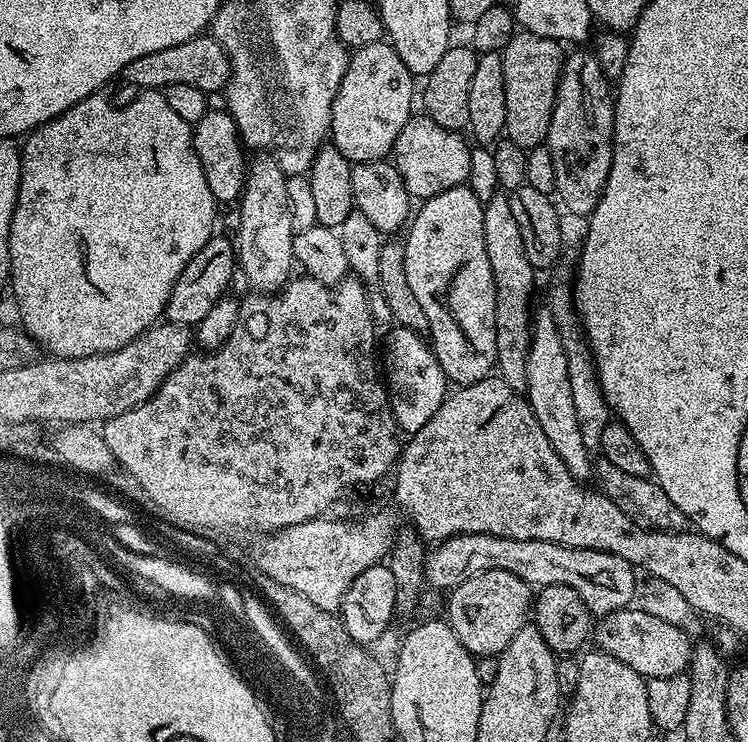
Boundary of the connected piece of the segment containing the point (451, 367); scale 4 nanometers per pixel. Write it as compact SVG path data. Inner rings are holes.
M467 186L459 188L451 188L450 190L442 190L442 194L434 194L428 200L423 201L415 209L414 215L411 217L410 223L407 225L406 233L408 237L403 237L404 256L418 256L420 248L424 248L424 242L434 242L434 240L462 240L468 250L468 254L472 254L474 264L470 264L470 268L466 268L464 280L458 278L458 282L462 282L460 292L460 306L462 310L466 308L466 312L472 314L472 324L462 324L460 314L450 314L452 316L452 326L428 326L427 335L431 337L436 332L442 330L452 330L456 332L456 326L462 332L462 338L466 340L466 344L431 344L432 351L436 353L436 357L440 360L440 365L445 376L453 385L463 386L473 384L482 378L493 375L494 369L497 367L496 348L495 348L495 294L490 294L490 286L488 286L488 276L491 274L491 266L489 260L484 260L486 254L482 254L482 246L485 245L483 238L483 212L485 201L478 199L474 194L474 190ZM468 274L476 274L472 280L466 280ZM464 286L474 286L470 292L464 292Z

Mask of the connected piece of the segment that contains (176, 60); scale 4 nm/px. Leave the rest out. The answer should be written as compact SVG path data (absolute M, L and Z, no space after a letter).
M201 34L190 38L190 42L178 42L178 46L166 46L166 50L158 50L158 54L142 54L142 58L134 58L130 66L122 73L136 90L163 90L181 84L194 86L205 94L219 93L227 85L232 75L232 66L223 46L211 34Z

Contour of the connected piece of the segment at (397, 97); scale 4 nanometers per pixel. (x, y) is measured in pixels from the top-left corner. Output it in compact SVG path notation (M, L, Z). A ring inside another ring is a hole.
M379 40L370 46L355 49L348 57L346 74L342 74L342 82L334 98L331 143L352 164L367 164L370 160L383 161L395 146L398 134L402 134L402 126L406 126L406 122L414 115L412 83L414 83L412 71L408 69L406 62L402 62L398 50L394 50L390 42Z

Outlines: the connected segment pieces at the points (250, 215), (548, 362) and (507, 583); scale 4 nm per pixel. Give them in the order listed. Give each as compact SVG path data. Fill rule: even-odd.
M260 154L246 168L244 192L238 201L240 207L240 237L234 243L238 249L238 268L260 294L272 294L284 287L290 279L288 271L294 268L292 254L292 200L288 197L289 181L284 171L271 156Z
M537 311L531 317L531 340L526 358L526 399L550 446L554 446L562 462L566 462L566 470L570 470L574 479L588 482L594 476L594 456L586 442L582 442L582 429L578 427L578 410L574 410L574 390L570 390L570 370L560 331L556 329L551 311L543 311Z
M486 570L486 574L478 574L462 582L462 586L451 589L449 596L452 597L448 600L446 622L454 630L458 642L462 642L462 646L466 646L466 650L476 658L499 657L500 652L510 646L510 638L514 638L514 634L518 634L518 630L522 630L529 623L530 609L534 604L533 589L526 582L522 582L522 578L510 574L510 570Z

